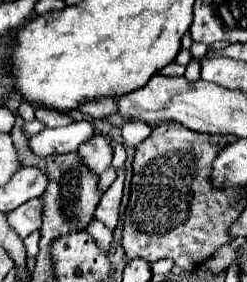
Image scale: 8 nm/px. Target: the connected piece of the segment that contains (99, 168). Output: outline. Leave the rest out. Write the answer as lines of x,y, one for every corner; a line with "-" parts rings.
94,134
92,138
88,138
86,142
82,142
82,146
78,148
78,152
82,154
82,160
90,166
90,170
96,170
96,174
100,176
112,162
112,146
110,146
110,138
104,134

